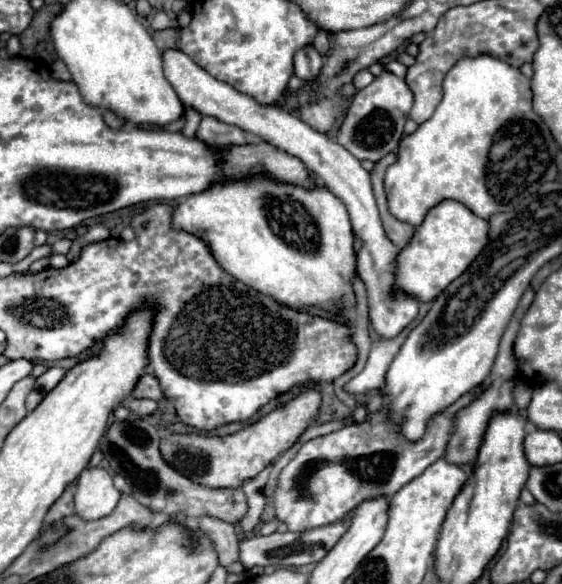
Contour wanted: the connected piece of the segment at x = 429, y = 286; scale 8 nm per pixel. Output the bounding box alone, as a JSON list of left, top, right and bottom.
[397,200,489,302]

